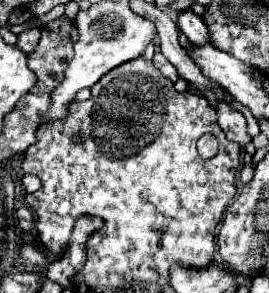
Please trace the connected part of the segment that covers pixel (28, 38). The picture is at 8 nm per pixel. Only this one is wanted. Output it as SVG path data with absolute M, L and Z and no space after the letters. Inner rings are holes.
M30 28L30 30L22 32L22 34L18 34L16 46L18 46L22 52L28 54L30 50L34 50L34 46L38 44L38 40L40 40L40 28Z

